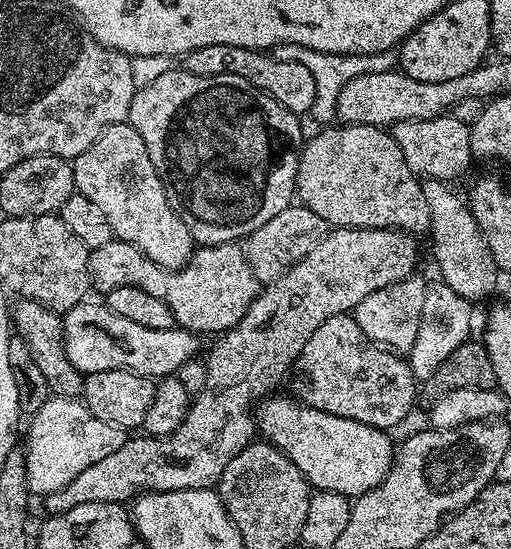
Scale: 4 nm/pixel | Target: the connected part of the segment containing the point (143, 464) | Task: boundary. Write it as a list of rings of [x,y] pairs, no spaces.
[[[337,227],[329,230],[319,243],[302,257],[282,276],[273,283],[267,284],[257,294],[256,300],[246,309],[242,321],[228,331],[223,332],[215,340],[216,344],[206,354],[206,383],[202,393],[198,393],[190,405],[188,415],[178,425],[174,434],[166,437],[125,438],[124,444],[110,457],[102,457],[102,461],[94,461],[70,485],[62,485],[54,493],[43,496],[45,512],[48,515],[61,515],[74,505],[87,503],[119,503],[127,504],[145,491],[177,491],[178,489],[202,489],[219,484],[226,465],[242,449],[253,442],[257,434],[254,418],[254,404],[258,397],[275,392],[276,387],[284,379],[284,374],[293,370],[294,364],[300,358],[302,349],[306,349],[306,341],[326,321],[335,315],[351,312],[370,293],[378,289],[386,289],[386,285],[394,285],[403,279],[409,279],[417,270],[416,262],[420,259],[420,247],[417,236],[409,235],[407,231],[391,231],[377,227]]]

